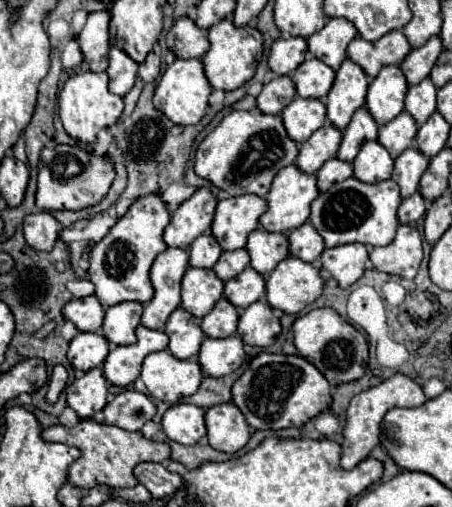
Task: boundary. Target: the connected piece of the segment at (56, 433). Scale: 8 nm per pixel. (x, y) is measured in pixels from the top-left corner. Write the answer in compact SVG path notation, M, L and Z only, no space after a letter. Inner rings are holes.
M81 419L75 427L67 429L63 425L53 425L43 429L45 441L67 443L81 449L81 457L69 467L69 481L81 489L91 489L95 485L109 485L111 489L119 487L135 487L139 481L133 475L135 465L141 461L155 461L163 463L171 455L171 447L167 443L157 443L143 437L141 431L125 431L115 425L97 423L93 419Z

